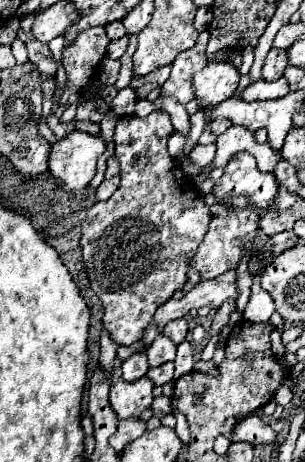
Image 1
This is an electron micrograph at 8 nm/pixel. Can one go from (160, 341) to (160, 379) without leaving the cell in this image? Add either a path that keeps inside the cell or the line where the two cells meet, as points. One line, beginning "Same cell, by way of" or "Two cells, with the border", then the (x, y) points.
Two cells, with the border (149, 368), (159, 367), (160, 365), (163, 365), (167, 362), (174, 362)

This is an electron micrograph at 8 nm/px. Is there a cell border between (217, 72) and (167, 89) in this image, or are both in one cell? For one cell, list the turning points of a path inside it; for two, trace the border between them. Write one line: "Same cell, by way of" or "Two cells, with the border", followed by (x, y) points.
Two cells, with the border (196, 98), (195, 91), (193, 90), (193, 78), (209, 62)

